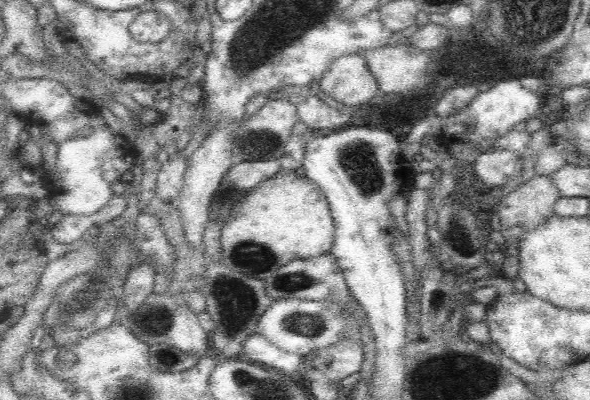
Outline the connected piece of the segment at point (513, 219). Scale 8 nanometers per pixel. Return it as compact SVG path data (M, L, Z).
M536 175L530 181L516 187L515 191L511 191L509 195L501 197L500 201L495 205L493 210L501 220L500 232L505 237L505 242L502 246L502 249L505 249L503 251L505 259L503 259L500 270L504 278L513 280L518 277L520 271L518 260L520 239L529 230L535 229L540 223L554 216L554 208L560 197L551 176Z

